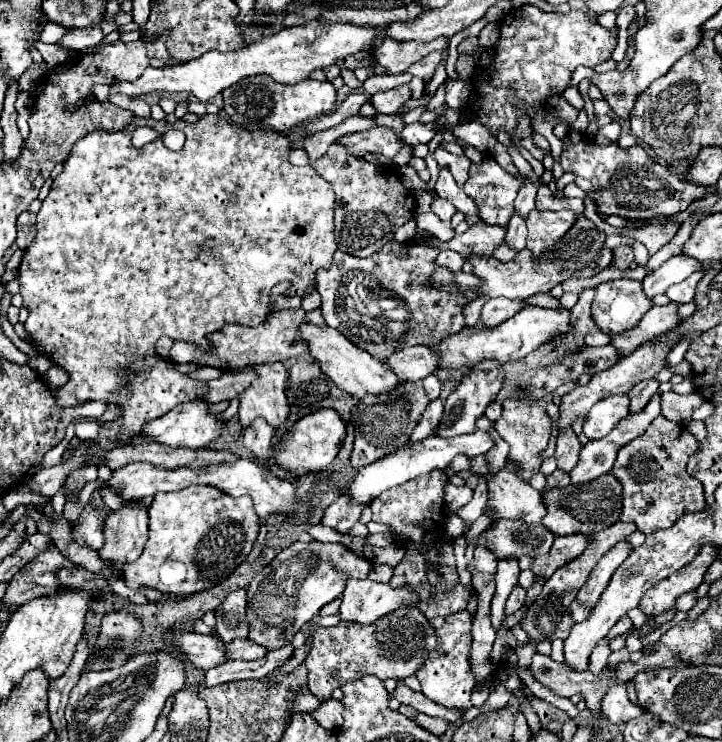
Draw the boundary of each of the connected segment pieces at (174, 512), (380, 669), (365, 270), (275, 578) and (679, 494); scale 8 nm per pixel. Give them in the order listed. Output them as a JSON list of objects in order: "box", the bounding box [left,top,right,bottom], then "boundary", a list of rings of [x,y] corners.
[{"box":[123,485,259,595],"boundary":[[[189,485],[173,493],[157,493],[149,507],[149,539],[145,549],[137,561],[123,565],[123,577],[131,589],[149,585],[171,595],[193,595],[225,581],[225,577],[231,575],[251,553],[257,533],[259,517],[251,499],[233,499],[211,485]]]},{"box":[305,605,437,701],"boundary":[[[401,605],[369,625],[341,621],[337,627],[317,627],[305,659],[309,669],[309,689],[319,701],[327,701],[331,699],[333,689],[365,675],[375,675],[381,681],[399,681],[415,675],[433,649],[437,649],[435,629],[415,605]]]},{"box":[317,239,469,357],"boundary":[[[409,239],[405,243],[389,241],[379,253],[369,255],[365,259],[357,259],[347,253],[337,253],[333,257],[333,265],[329,269],[317,271],[317,289],[321,293],[321,311],[325,323],[337,331],[341,331],[349,341],[359,347],[365,347],[373,357],[389,357],[393,351],[429,345],[429,341],[441,341],[445,335],[459,333],[465,327],[463,305],[469,301],[459,293],[457,287],[433,287],[429,285],[429,277],[438,267],[435,257],[437,249],[427,243],[419,243],[417,239]]]},{"box":[247,543,371,651],"boundary":[[[293,543],[285,551],[281,551],[269,565],[263,567],[263,571],[249,583],[247,587],[247,621],[249,621],[249,639],[253,639],[257,645],[263,645],[267,651],[281,649],[291,643],[293,635],[313,617],[319,615],[321,607],[331,603],[333,599],[341,597],[345,589],[345,581],[355,575],[355,579],[365,579],[371,569],[371,563],[357,557],[353,551],[349,551],[343,545],[335,543]]]},{"box":[611,417,705,535],"boundary":[[[657,417],[643,435],[619,449],[611,475],[623,487],[623,521],[631,521],[645,535],[659,529],[671,527],[677,519],[689,513],[701,513],[705,509],[703,485],[691,479],[687,473],[687,461],[697,453],[699,441],[687,431],[687,427],[669,421],[667,417]]]}]

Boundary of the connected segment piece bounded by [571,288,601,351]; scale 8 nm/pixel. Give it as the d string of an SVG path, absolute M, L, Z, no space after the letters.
M587 288L579 295L579 303L571 309L571 325L573 325L573 335L577 341L577 351L585 347L585 335L591 331L601 331L595 327L597 323L591 317L591 305L595 297L595 288Z

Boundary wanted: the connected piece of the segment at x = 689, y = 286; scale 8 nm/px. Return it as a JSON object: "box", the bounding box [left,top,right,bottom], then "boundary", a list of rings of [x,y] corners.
{"box":[665,271,703,303],"boundary":[[[697,271],[697,273],[693,273],[689,279],[685,279],[683,283],[677,283],[677,285],[669,287],[669,289],[665,291],[665,295],[667,295],[673,303],[689,303],[689,301],[693,301],[693,297],[695,297],[695,289],[697,289],[697,283],[699,283],[701,277],[703,277],[703,275]]]}

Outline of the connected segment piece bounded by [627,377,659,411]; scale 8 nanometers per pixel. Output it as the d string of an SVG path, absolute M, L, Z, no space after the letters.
M643 379L641 383L637 383L635 387L631 387L631 391L627 393L630 399L629 409L637 411L645 407L645 401L649 401L649 397L659 389L659 381L657 379Z

